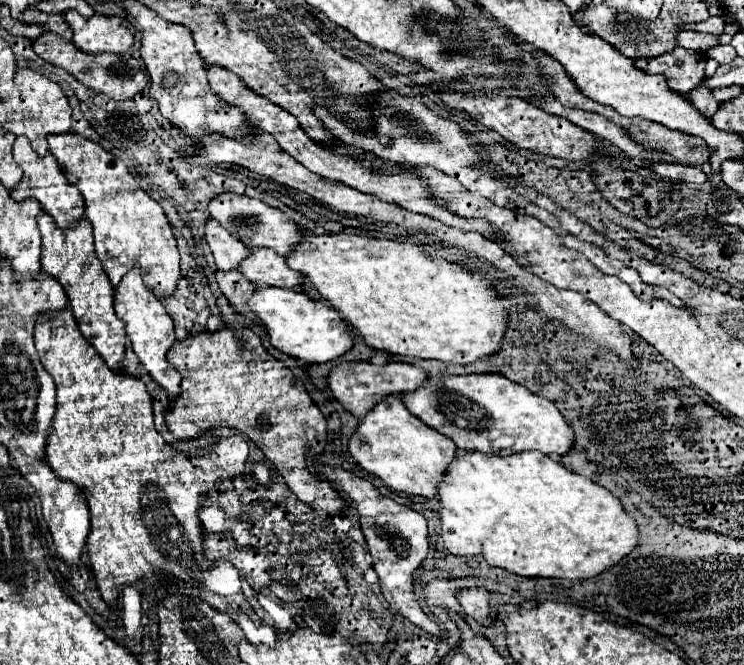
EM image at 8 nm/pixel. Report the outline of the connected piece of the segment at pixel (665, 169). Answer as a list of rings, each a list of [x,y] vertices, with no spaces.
[[[662,161],[648,165],[656,175],[668,177],[670,180],[681,180],[682,182],[703,184],[708,176],[699,167],[682,165],[679,163],[669,164]]]

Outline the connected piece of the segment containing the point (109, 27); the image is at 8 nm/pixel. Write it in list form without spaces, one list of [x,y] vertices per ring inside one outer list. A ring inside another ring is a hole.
[[[66,11],[64,19],[66,19],[66,23],[70,25],[70,29],[74,33],[72,43],[78,49],[82,49],[84,53],[104,53],[106,51],[106,53],[122,55],[134,43],[136,27],[124,17],[106,17],[106,15],[98,15],[98,13],[94,13],[92,17],[82,17],[78,11]]]

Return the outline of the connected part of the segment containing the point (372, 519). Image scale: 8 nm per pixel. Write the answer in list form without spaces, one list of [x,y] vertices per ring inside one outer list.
[[[330,469],[328,481],[336,481],[342,491],[354,501],[358,513],[360,513],[360,525],[368,543],[368,553],[372,555],[372,567],[380,577],[380,587],[384,599],[390,603],[394,611],[398,611],[402,617],[424,629],[426,633],[440,637],[438,625],[422,611],[416,593],[414,593],[414,571],[422,567],[426,555],[428,555],[428,529],[426,519],[422,513],[412,511],[406,505],[400,505],[388,497],[382,497],[376,487],[362,477],[356,477],[342,469]]]

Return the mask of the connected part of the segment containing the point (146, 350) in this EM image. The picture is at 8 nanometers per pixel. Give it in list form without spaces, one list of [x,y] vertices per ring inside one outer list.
[[[132,269],[130,273],[126,273],[126,277],[122,277],[118,289],[114,289],[114,309],[116,309],[118,319],[124,321],[126,333],[128,333],[128,337],[132,341],[132,349],[138,355],[140,363],[146,367],[146,371],[150,373],[150,377],[172,399],[176,399],[178,397],[178,389],[180,389],[180,375],[166,361],[166,353],[176,343],[176,339],[174,339],[174,323],[172,323],[170,315],[166,313],[164,305],[160,303],[160,299],[144,287],[138,269]]]

